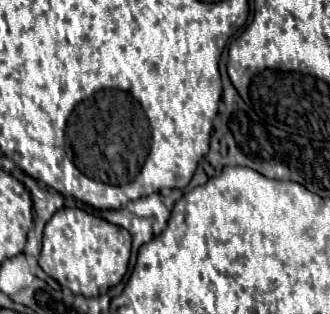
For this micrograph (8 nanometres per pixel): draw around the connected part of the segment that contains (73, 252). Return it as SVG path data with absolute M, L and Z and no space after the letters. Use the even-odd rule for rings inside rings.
M58 209L54 217L46 223L44 227L44 239L42 239L42 253L40 253L40 267L46 275L56 279L62 287L68 287L74 293L80 293L84 297L98 297L104 295L110 287L118 285L122 277L128 271L128 261L130 261L130 247L132 247L132 237L124 227L112 225L100 217L94 217L82 209Z

